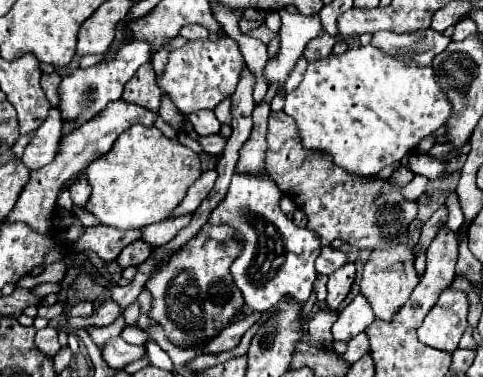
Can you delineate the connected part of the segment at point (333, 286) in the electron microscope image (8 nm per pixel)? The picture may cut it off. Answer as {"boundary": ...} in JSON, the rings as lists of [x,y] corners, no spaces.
{"boundary":[[[348,263],[348,267],[344,267],[342,271],[336,271],[334,275],[328,277],[328,305],[332,309],[338,309],[338,305],[346,299],[346,295],[350,293],[350,287],[354,283],[356,277],[356,267],[354,263]]]}

